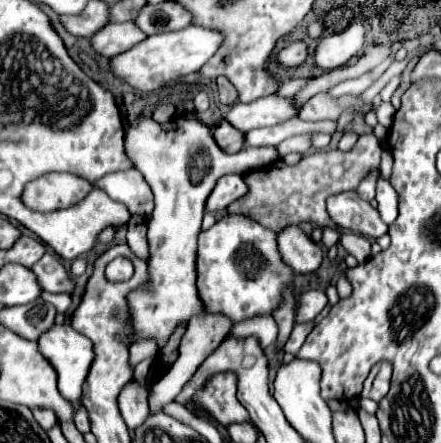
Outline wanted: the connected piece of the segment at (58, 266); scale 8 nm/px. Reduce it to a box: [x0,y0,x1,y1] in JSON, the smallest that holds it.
[30,252,74,292]

